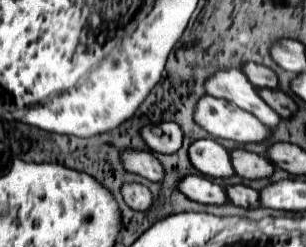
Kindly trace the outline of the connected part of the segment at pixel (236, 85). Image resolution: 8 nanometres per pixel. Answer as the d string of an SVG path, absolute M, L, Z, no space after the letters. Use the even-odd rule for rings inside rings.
M239 69L217 71L205 83L205 91L213 97L221 97L221 99L227 99L227 101L239 105L241 109L259 117L269 127L277 127L281 123L281 117L261 99L257 87L253 87L253 83L247 79L247 75L243 75L243 71L239 71Z

